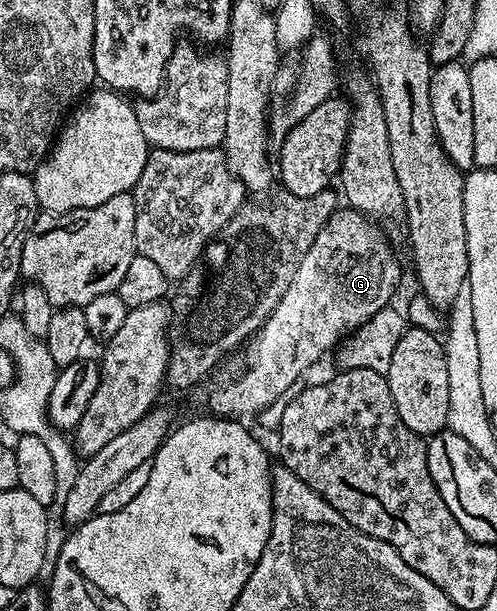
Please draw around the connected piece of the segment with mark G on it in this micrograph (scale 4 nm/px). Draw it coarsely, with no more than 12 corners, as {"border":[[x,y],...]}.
{"border":[[340,207],[211,414],[253,418],[394,301],[402,265]]}

